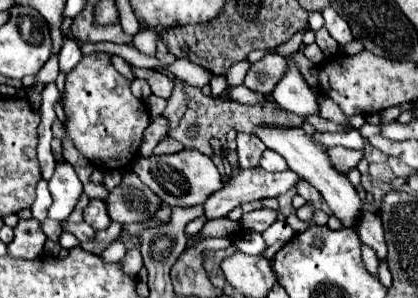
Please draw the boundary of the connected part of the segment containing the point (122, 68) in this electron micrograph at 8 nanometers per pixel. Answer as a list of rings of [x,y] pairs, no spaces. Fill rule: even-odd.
[[[112,55],[111,63],[120,74],[125,76],[128,80],[133,81],[134,76],[131,72],[131,68],[129,64],[127,64],[121,57],[117,55]]]

